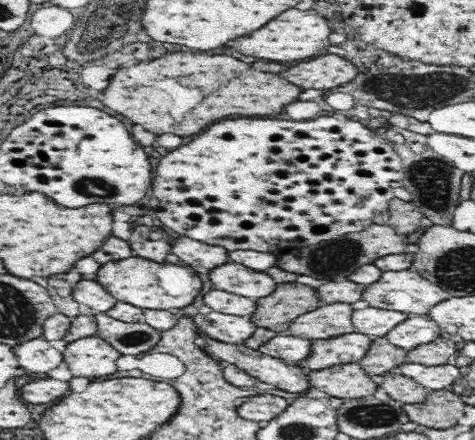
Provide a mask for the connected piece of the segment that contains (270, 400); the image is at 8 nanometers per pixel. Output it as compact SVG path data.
M271 394L254 395L238 407L238 415L260 423L268 423L285 412L291 401Z

